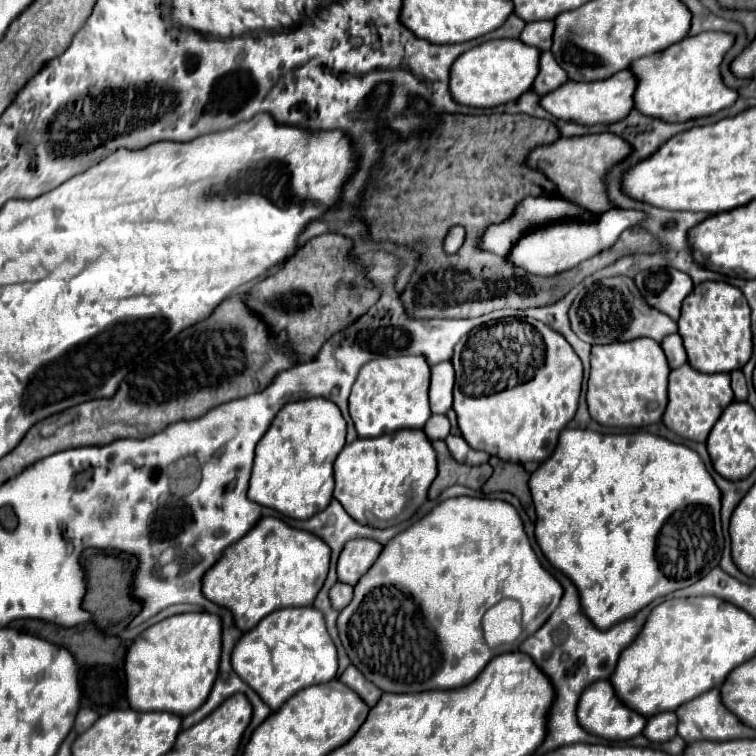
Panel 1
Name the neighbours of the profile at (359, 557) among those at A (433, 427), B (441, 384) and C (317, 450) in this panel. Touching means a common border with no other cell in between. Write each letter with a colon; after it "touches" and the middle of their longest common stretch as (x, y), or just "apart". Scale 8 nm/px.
A: apart
B: apart
C: apart

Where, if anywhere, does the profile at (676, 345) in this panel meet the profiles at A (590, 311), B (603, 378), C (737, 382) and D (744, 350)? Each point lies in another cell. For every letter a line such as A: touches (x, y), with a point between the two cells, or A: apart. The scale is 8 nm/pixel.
A: touches (668, 334)
B: touches (665, 356)
C: apart
D: touches (683, 346)

